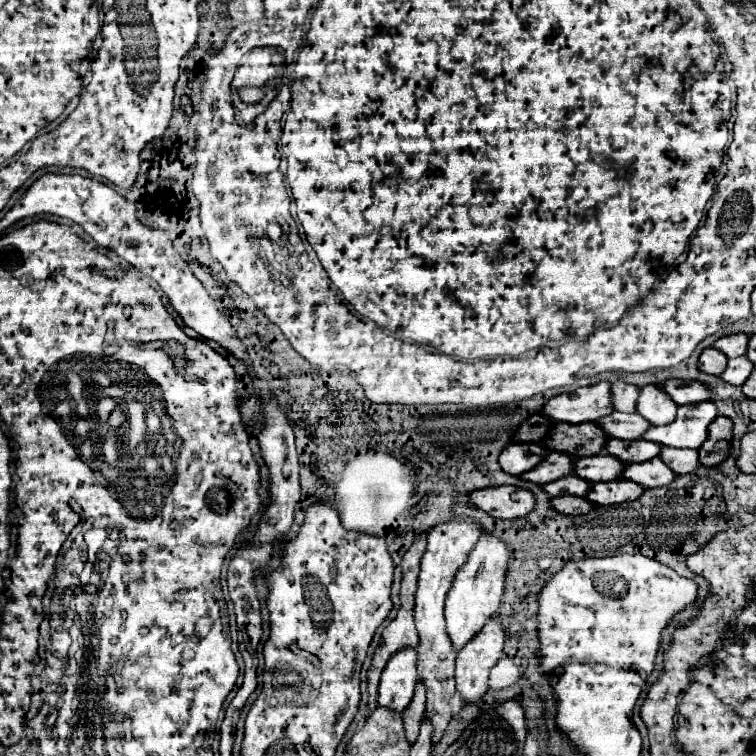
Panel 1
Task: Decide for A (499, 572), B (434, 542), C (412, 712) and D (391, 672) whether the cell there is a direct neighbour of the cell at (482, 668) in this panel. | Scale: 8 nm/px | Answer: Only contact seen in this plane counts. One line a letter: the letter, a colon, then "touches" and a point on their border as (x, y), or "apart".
A: touches (476, 634)
B: touches (454, 670)
C: apart
D: apart

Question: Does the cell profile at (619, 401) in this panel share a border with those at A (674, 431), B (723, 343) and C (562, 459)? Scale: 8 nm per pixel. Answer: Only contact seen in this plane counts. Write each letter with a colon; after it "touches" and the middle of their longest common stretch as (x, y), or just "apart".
A: apart
B: apart
C: apart

